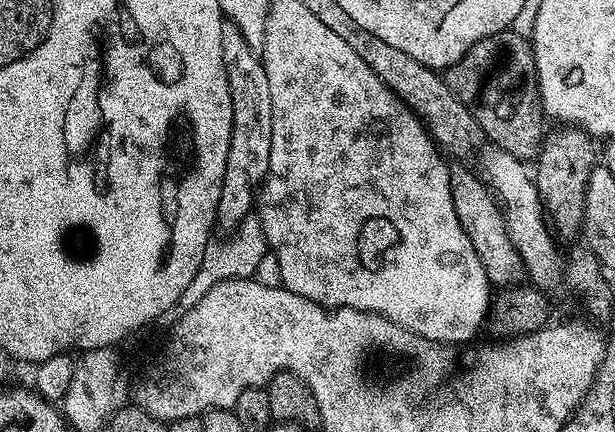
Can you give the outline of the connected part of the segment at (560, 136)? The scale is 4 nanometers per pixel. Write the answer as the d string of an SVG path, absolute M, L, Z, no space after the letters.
M556 128L545 137L538 157L535 159L534 179L543 213L552 221L551 229L564 238L581 233L584 225L584 197L590 180L590 172L598 162L598 146L592 135L579 128Z

